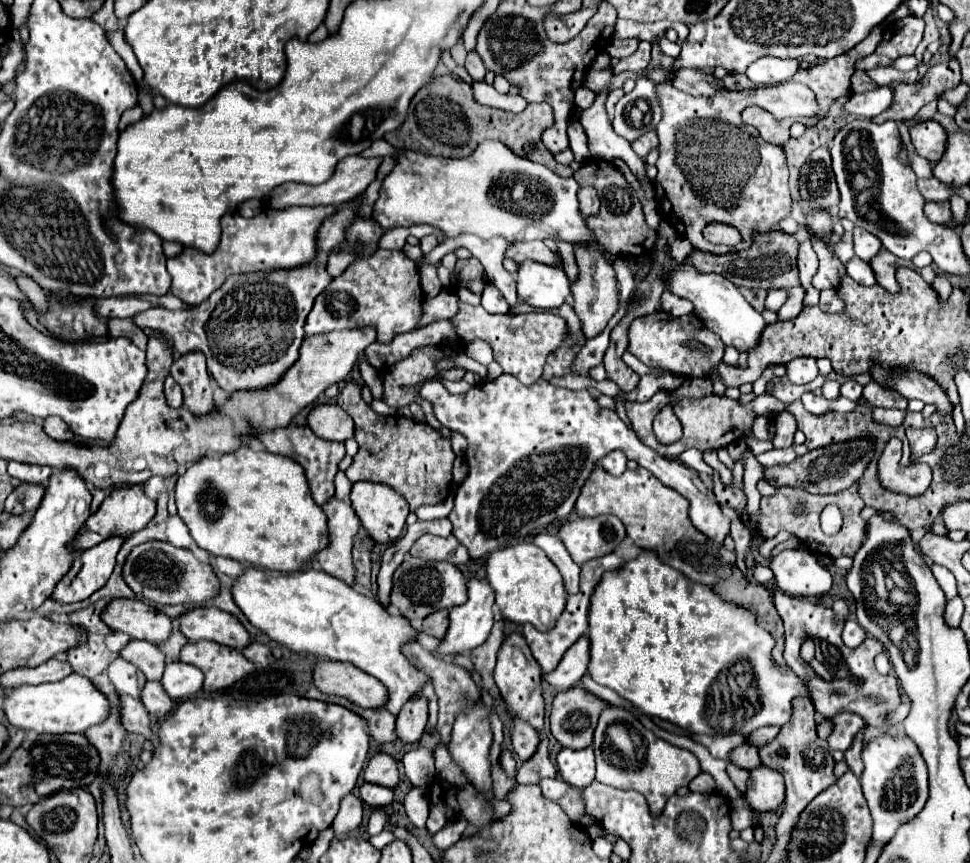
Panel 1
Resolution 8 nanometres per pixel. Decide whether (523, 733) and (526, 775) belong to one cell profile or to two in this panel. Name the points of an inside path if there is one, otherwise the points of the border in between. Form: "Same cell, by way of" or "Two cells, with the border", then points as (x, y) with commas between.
Two cells, with the border (522, 762), (526, 762), (537, 751), (538, 745), (540, 744), (537, 730)

